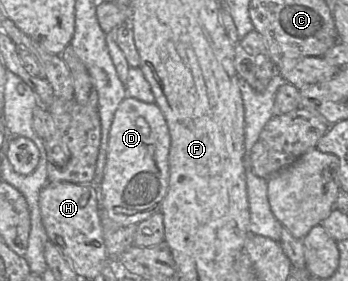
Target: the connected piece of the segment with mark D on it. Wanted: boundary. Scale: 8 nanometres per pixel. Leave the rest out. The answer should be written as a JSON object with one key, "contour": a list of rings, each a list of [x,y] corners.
{"contour":[[[126,96],[110,126],[106,165],[99,189],[100,207],[121,226],[138,225],[160,212],[169,184],[170,133],[166,119],[156,103]]]}

